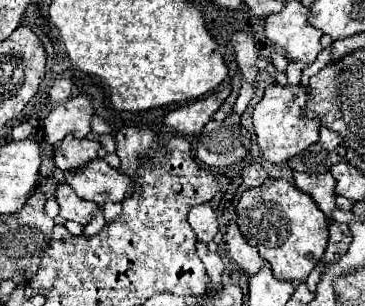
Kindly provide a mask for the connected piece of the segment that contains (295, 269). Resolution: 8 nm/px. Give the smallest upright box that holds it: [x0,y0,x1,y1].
[236,179,328,283]

